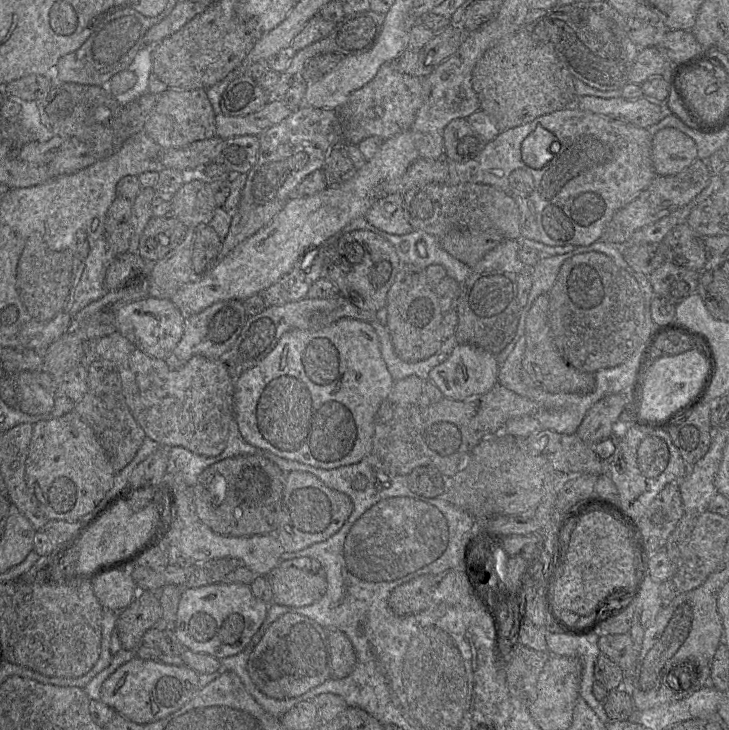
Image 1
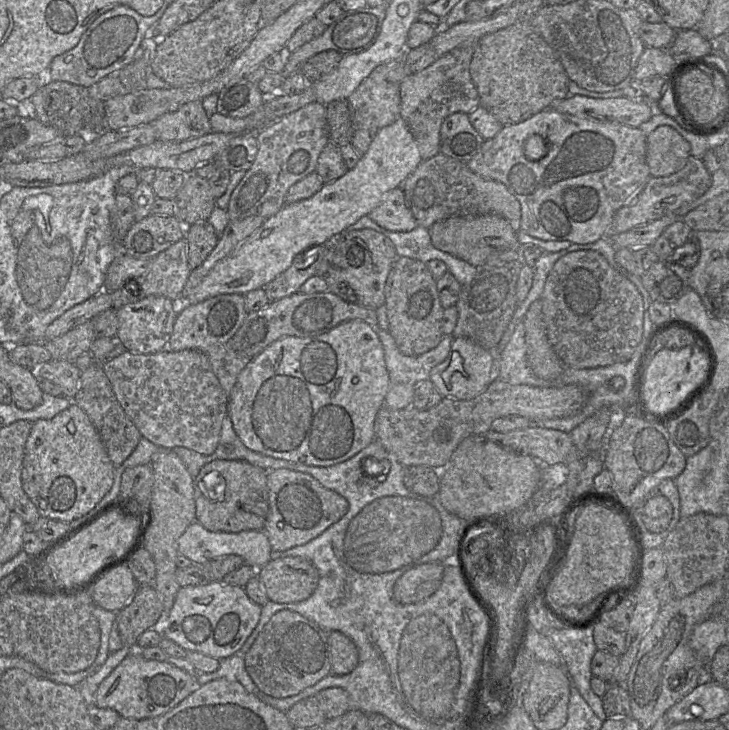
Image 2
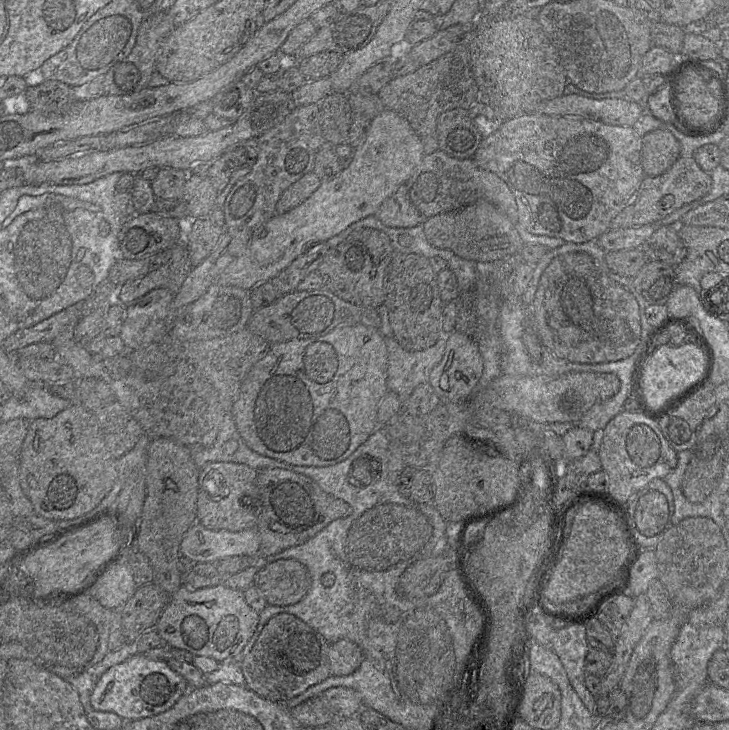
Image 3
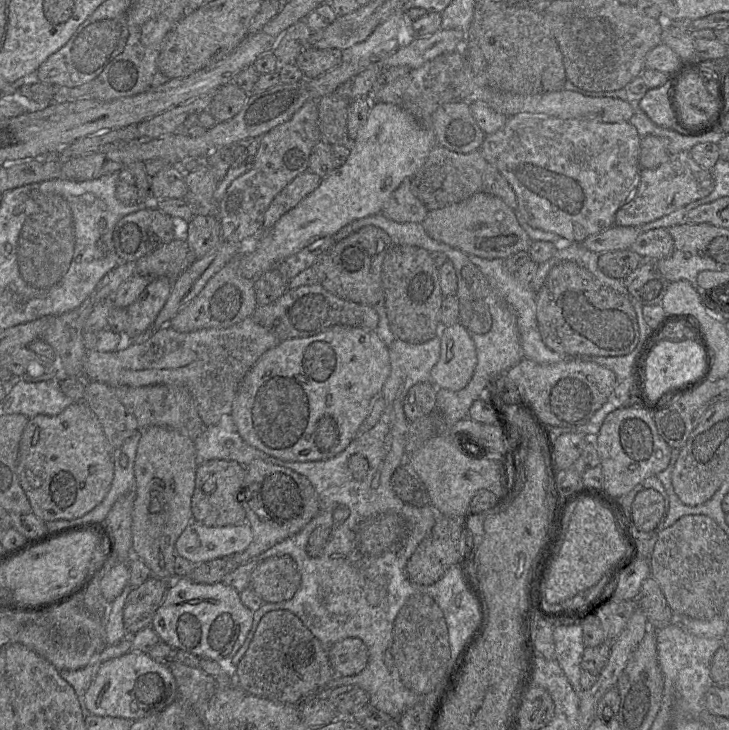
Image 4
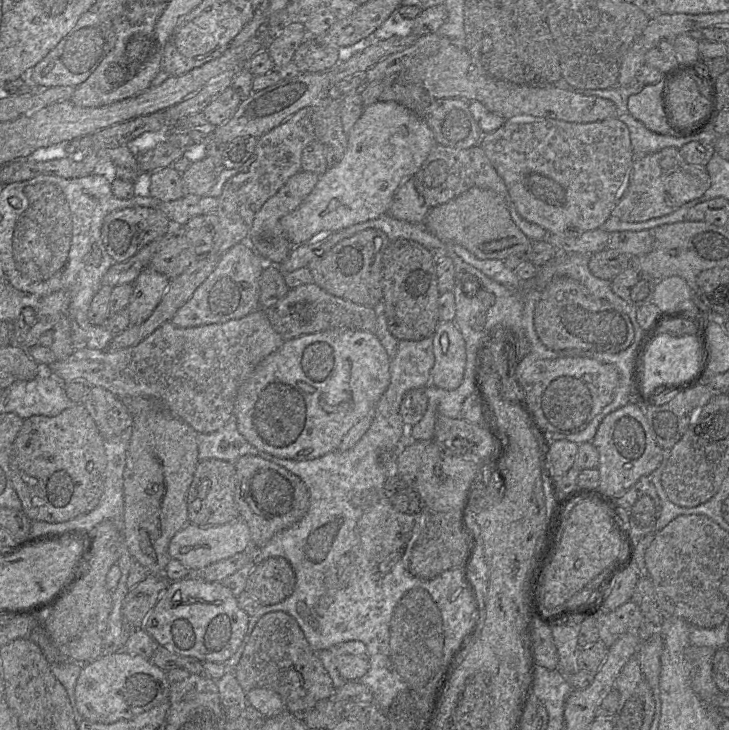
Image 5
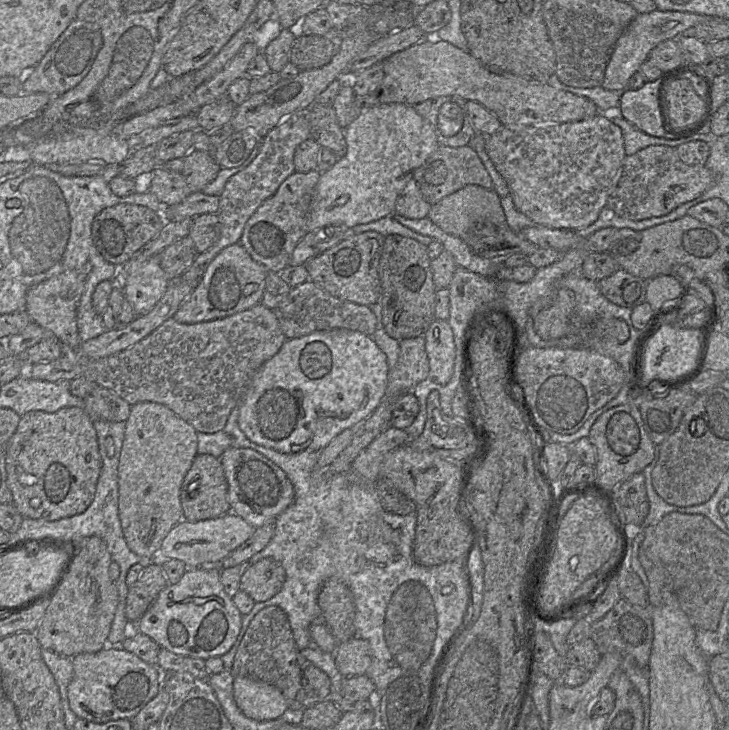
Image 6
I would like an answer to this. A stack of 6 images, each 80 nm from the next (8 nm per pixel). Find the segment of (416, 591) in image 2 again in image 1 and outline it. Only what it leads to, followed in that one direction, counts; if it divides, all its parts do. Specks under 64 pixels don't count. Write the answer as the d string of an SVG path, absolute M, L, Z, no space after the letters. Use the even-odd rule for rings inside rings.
M421 575L395 587L389 597L390 610L399 617L420 613L431 605L438 576Z

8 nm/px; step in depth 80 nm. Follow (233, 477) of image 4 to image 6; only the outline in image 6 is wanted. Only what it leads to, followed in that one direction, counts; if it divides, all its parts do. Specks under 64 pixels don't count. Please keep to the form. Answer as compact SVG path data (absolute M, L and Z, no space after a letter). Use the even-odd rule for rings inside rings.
M197 454L187 472L180 491L184 520L198 522L217 518L231 512L228 500L228 483L219 458Z

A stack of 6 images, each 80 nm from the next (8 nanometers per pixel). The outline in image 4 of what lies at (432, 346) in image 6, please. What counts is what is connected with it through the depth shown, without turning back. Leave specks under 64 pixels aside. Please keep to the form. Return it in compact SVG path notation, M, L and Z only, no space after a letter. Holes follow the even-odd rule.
M458 322L439 331L440 357L431 370L430 382L437 389L453 392L467 386L477 364L471 334Z

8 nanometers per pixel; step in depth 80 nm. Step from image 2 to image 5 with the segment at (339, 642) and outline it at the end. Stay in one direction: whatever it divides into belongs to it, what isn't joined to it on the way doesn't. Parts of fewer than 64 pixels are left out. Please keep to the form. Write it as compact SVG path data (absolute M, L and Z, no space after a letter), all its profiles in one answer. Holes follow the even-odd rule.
M346 641L332 652L336 669L345 681L359 680L370 668L368 649L361 641Z

